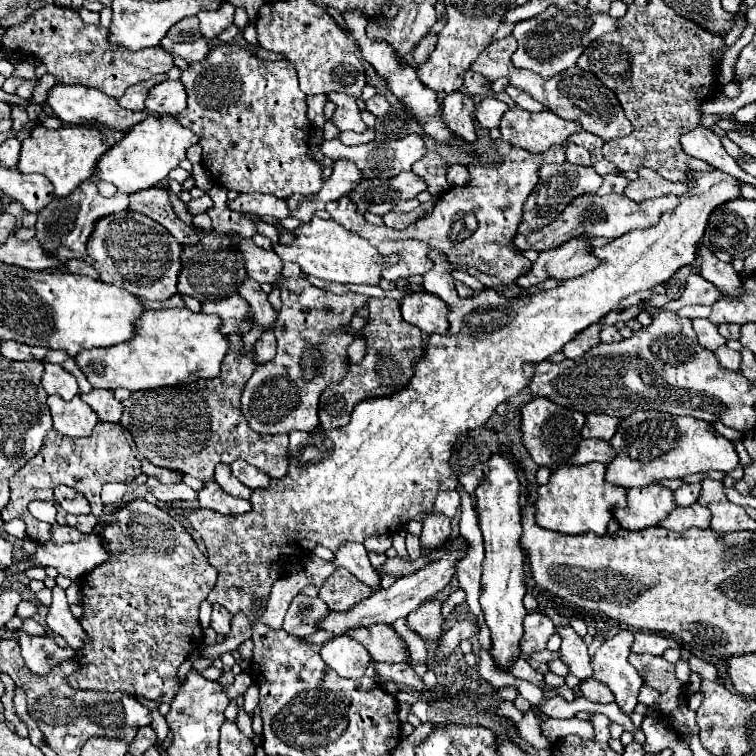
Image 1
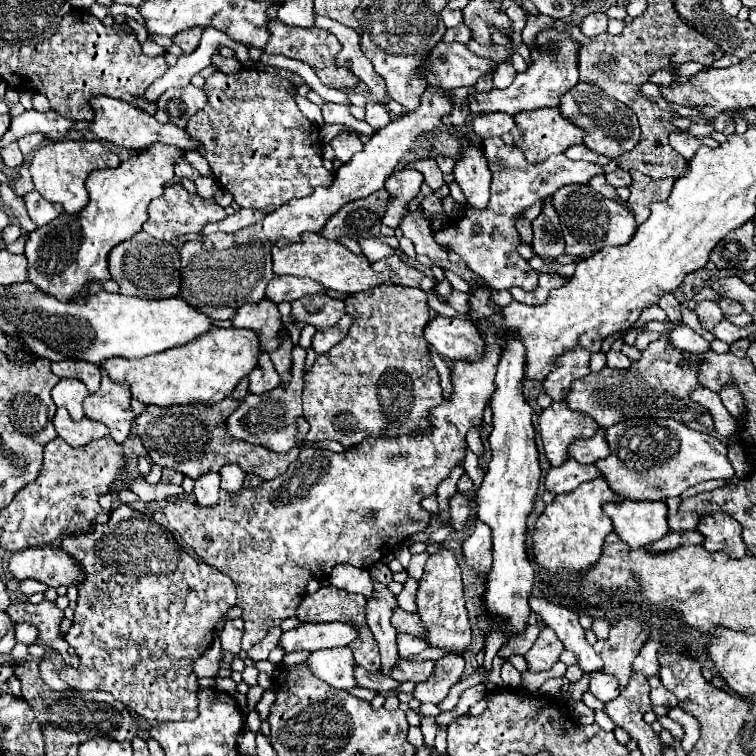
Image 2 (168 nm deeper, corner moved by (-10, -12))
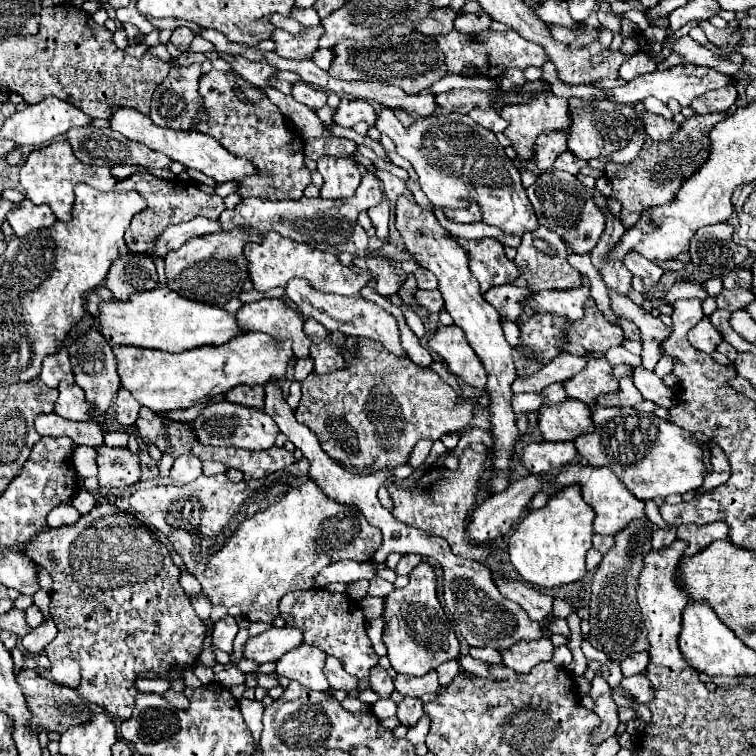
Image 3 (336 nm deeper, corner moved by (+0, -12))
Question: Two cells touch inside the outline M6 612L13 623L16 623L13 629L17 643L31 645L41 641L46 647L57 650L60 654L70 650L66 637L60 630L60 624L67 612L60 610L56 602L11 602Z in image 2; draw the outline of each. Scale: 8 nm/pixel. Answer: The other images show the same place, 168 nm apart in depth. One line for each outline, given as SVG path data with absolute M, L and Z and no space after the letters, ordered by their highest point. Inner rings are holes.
M43 600L40 604L30 602L11 602L6 610L13 623L30 623L37 627L39 641L46 647L64 654L70 650L64 634L60 630L60 624L67 612L60 610L56 602Z
M16 623L16 626L13 629L17 643L31 645L35 644L36 641L39 641L39 632L34 624Z

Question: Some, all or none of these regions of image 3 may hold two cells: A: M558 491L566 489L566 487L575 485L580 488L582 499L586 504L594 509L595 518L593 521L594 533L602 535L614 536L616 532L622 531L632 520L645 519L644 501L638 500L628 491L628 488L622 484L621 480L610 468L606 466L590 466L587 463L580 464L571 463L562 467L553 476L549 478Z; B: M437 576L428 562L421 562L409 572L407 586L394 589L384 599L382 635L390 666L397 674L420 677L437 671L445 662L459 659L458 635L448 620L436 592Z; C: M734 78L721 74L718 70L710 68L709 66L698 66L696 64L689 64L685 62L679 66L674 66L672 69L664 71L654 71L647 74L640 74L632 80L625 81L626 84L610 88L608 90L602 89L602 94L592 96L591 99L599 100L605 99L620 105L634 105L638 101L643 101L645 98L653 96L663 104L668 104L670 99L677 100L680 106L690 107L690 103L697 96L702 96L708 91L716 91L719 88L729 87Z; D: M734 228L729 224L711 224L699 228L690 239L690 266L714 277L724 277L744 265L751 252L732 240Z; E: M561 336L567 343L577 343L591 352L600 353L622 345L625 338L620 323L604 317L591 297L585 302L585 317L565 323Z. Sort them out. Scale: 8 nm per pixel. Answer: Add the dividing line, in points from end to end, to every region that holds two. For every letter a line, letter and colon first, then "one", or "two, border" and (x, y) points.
A: one
B: one
C: one
D: one
E: one

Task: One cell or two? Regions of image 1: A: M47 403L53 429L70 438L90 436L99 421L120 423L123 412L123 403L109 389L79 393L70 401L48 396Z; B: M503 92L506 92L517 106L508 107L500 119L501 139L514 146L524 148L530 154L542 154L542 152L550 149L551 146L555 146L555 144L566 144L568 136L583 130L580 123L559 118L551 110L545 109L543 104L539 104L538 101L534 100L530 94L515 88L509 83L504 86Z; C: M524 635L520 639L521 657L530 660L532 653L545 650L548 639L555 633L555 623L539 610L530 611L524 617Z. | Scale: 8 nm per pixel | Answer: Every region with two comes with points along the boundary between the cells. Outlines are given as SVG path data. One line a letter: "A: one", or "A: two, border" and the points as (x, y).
A: two, border (79, 395), (97, 415), (99, 420)
B: two, border (517, 106), (519, 105), (530, 111), (542, 111), (545, 109)
C: one

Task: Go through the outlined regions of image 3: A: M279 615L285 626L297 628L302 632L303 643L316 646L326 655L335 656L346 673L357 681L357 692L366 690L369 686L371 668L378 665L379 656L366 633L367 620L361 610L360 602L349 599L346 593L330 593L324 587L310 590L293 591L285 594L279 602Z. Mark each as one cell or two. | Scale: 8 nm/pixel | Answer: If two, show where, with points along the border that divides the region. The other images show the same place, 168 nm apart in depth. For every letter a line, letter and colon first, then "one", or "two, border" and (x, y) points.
A: one

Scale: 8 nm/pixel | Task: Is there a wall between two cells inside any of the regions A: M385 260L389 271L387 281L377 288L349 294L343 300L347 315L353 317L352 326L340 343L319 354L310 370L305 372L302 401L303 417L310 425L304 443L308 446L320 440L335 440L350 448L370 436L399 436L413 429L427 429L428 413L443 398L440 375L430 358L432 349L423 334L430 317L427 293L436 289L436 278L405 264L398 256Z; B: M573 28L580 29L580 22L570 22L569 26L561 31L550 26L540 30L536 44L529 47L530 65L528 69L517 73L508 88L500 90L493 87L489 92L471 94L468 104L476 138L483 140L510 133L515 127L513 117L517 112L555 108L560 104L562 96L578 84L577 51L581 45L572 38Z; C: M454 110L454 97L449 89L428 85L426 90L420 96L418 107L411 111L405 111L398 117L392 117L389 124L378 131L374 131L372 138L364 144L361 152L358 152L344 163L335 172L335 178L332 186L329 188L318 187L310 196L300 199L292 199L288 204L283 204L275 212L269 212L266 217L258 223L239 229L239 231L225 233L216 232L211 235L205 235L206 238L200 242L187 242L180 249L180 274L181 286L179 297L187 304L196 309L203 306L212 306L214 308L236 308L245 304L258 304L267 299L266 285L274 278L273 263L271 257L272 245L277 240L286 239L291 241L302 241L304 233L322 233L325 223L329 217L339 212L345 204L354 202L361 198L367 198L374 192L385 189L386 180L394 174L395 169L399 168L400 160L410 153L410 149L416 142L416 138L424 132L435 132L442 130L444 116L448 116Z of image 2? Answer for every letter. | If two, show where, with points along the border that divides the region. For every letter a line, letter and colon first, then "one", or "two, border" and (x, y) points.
A: two, border (388, 277), (391, 281), (398, 284), (418, 287), (427, 292)
B: two, border (472, 116), (477, 113), (494, 111), (504, 111), (513, 116)
C: one

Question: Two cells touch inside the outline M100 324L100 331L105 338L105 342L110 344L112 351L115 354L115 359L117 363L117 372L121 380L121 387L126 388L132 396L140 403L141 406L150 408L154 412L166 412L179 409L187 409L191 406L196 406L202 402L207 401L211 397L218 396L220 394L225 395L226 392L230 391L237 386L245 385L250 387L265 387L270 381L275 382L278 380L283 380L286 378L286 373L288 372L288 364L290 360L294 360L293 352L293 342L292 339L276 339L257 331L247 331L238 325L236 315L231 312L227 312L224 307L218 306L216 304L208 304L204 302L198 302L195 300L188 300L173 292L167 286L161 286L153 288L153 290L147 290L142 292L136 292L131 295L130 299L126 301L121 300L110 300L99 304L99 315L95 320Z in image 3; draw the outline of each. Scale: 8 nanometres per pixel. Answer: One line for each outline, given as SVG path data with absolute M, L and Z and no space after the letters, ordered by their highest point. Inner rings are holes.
M165 285L136 292L126 301L102 302L95 321L100 324L101 334L111 347L128 345L171 353L206 345L220 346L247 332L238 325L236 315L224 307L188 300Z
M247 331L220 346L206 345L171 353L135 346L112 347L121 387L141 406L154 412L187 409L237 386L265 387L270 381L286 378L288 364L294 360L292 339L276 339L257 331Z

